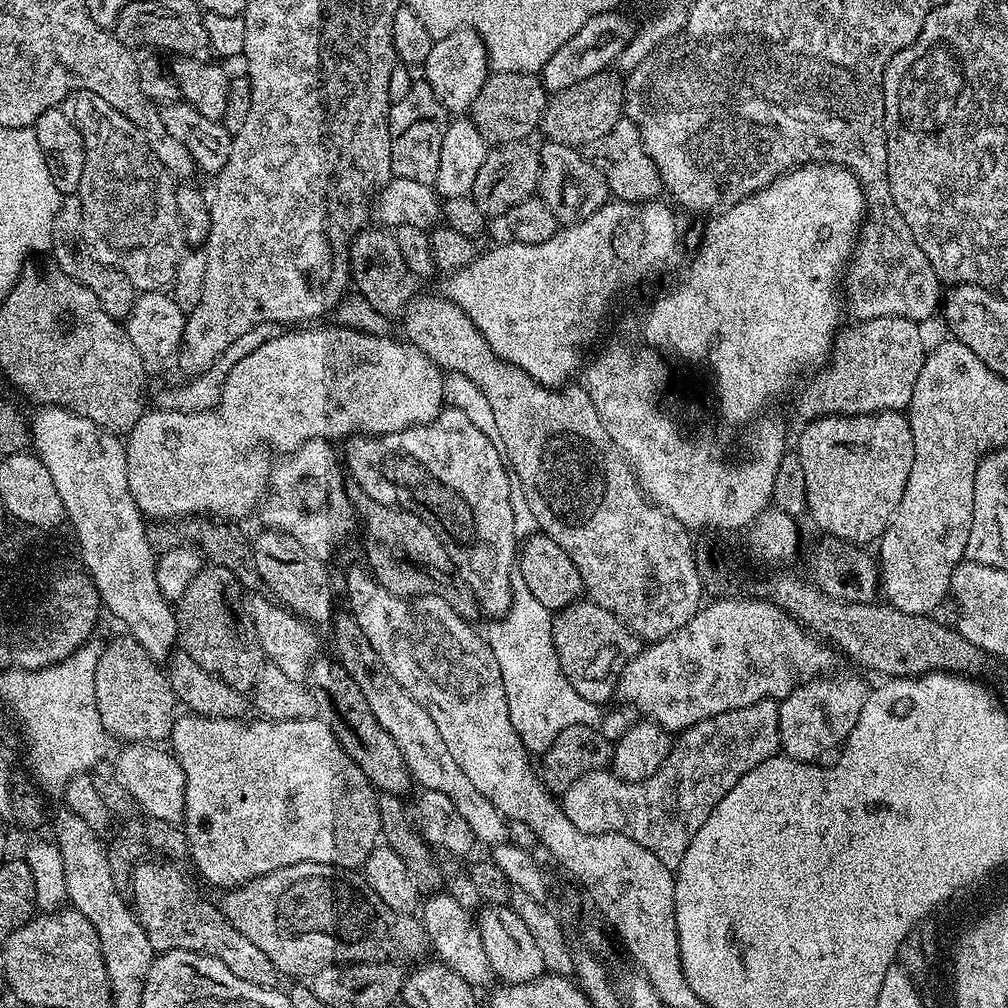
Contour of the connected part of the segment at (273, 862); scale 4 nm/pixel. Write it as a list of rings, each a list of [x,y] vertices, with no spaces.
[[[180,714],[172,724],[170,751],[182,766],[182,774],[186,774],[186,794],[184,795],[184,819],[182,827],[188,839],[188,856],[196,863],[196,868],[219,890],[239,888],[259,876],[270,874],[274,870],[282,870],[282,866],[294,866],[298,862],[318,862],[329,864],[335,868],[349,870],[363,869],[368,855],[378,847],[381,839],[380,815],[378,814],[378,792],[362,774],[362,770],[342,750],[338,738],[330,730],[330,726],[322,719],[310,720],[265,720],[256,718],[253,724],[247,719],[231,720],[230,718],[206,718],[195,714]]]

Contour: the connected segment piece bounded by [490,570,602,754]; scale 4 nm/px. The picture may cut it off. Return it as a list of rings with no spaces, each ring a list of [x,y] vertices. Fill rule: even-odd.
[[[520,571],[512,574],[512,607],[506,618],[490,635],[490,643],[498,666],[501,667],[502,682],[508,695],[510,720],[529,753],[543,754],[562,730],[570,726],[597,727],[601,722],[601,705],[586,702],[574,686],[562,674],[558,662],[558,650],[552,637],[553,613],[548,611],[526,586],[526,578]]]

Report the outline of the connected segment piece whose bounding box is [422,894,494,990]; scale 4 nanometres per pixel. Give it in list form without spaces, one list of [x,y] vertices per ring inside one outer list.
[[[432,894],[423,901],[422,923],[428,931],[430,948],[437,952],[439,963],[446,965],[454,974],[458,974],[473,989],[480,990],[483,984],[493,983],[494,975],[490,966],[490,958],[486,956],[486,946],[482,946],[480,925],[473,913],[460,905],[450,894]]]

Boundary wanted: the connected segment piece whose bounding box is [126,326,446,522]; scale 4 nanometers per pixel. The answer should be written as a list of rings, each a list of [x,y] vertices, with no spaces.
[[[304,326],[299,330],[284,330],[281,334],[273,335],[262,346],[258,346],[252,353],[246,354],[241,361],[229,371],[223,386],[221,386],[221,400],[212,409],[202,410],[201,413],[182,414],[168,412],[165,409],[153,407],[145,411],[142,418],[132,431],[126,436],[126,451],[128,453],[128,485],[130,494],[138,506],[140,515],[152,522],[176,522],[179,516],[213,516],[216,522],[240,522],[248,515],[259,509],[270,484],[270,463],[264,452],[256,452],[263,444],[272,448],[295,450],[311,440],[326,440],[329,442],[343,441],[349,436],[363,434],[365,436],[385,436],[401,432],[407,428],[416,428],[420,424],[429,424],[446,407],[444,394],[445,373],[422,350],[412,344],[391,340],[391,335],[371,336],[368,332],[359,332],[353,328],[331,326],[332,328],[316,328],[320,326]]]

